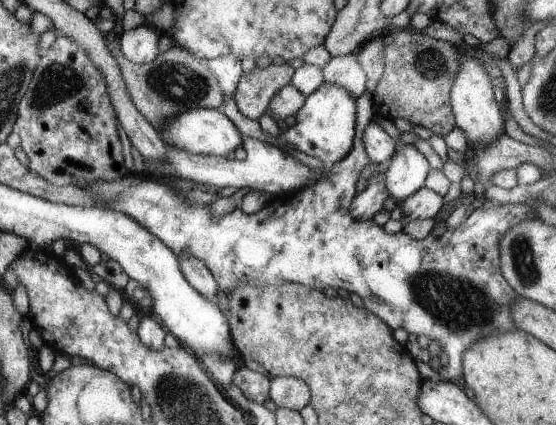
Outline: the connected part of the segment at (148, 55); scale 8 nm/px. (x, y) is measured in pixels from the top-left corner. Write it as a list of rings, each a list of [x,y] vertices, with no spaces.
[[[145,23],[138,28],[124,31],[118,44],[126,60],[142,65],[155,60],[161,54],[158,50],[160,36],[159,30],[152,24]]]

